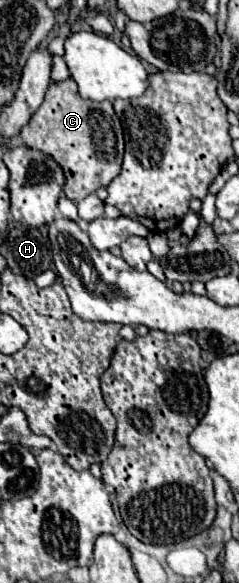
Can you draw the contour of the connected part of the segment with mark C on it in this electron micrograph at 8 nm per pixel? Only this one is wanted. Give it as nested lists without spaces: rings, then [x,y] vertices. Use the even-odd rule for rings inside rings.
[[[72,78],[50,84],[42,106],[22,128],[20,136],[30,148],[50,154],[66,174],[64,194],[70,200],[82,200],[98,188],[106,188],[118,174],[124,156],[124,134],[112,102],[84,100]]]

